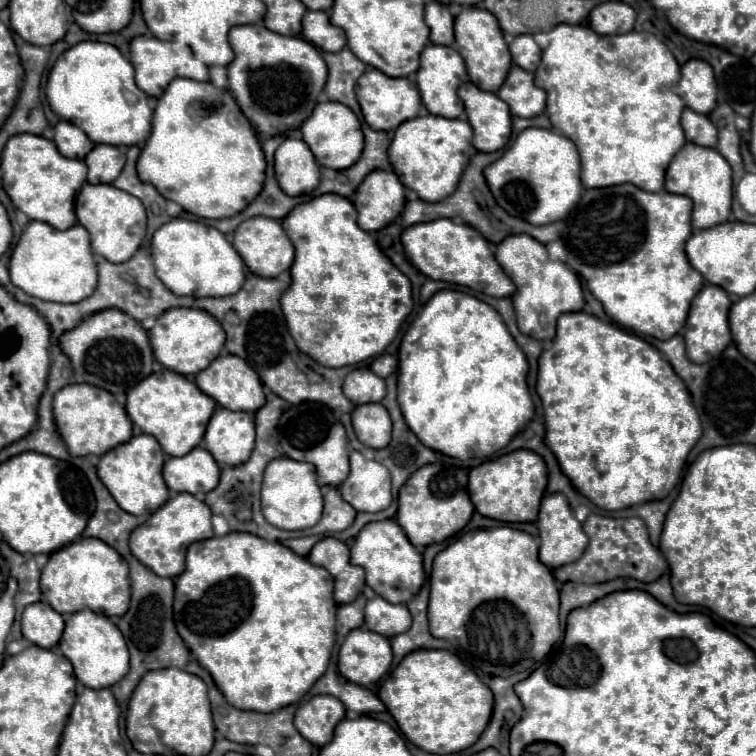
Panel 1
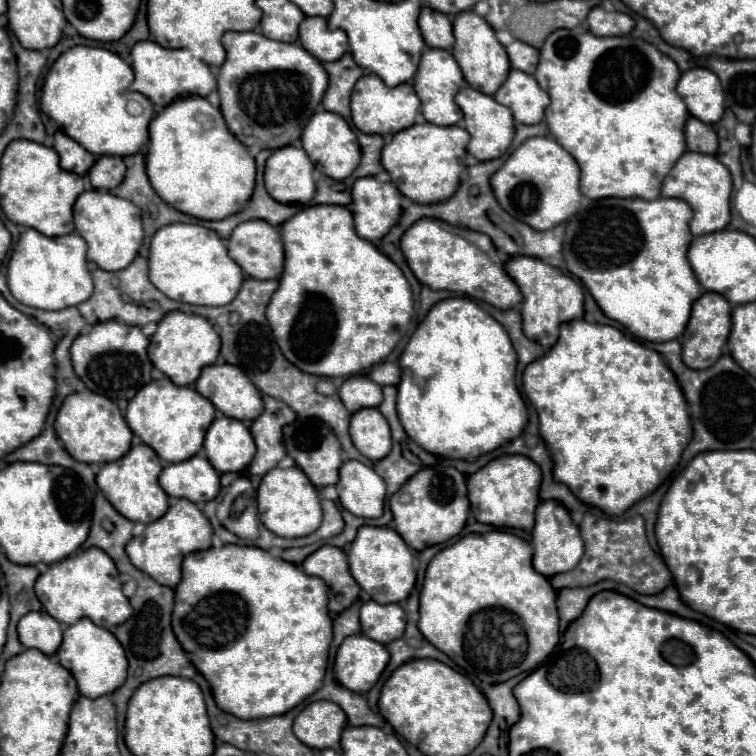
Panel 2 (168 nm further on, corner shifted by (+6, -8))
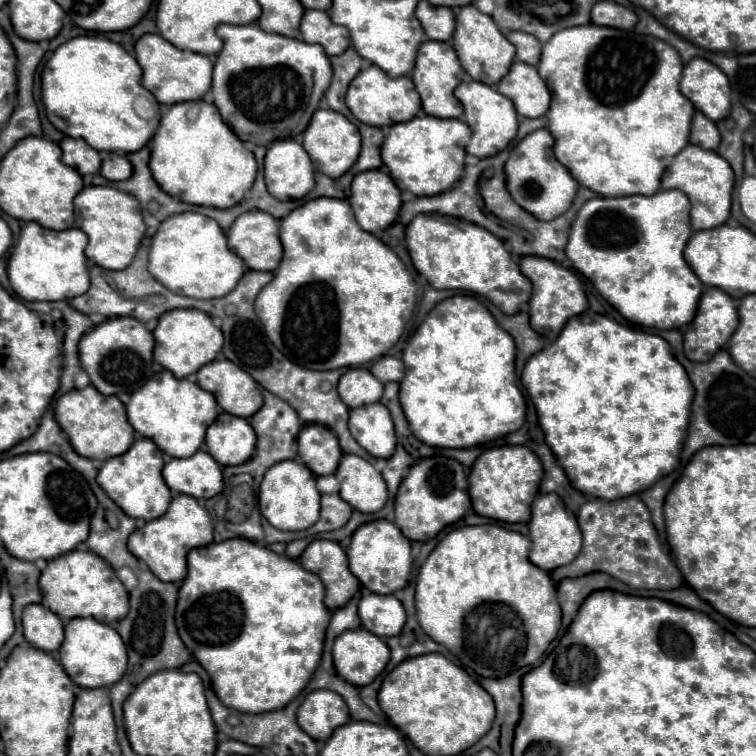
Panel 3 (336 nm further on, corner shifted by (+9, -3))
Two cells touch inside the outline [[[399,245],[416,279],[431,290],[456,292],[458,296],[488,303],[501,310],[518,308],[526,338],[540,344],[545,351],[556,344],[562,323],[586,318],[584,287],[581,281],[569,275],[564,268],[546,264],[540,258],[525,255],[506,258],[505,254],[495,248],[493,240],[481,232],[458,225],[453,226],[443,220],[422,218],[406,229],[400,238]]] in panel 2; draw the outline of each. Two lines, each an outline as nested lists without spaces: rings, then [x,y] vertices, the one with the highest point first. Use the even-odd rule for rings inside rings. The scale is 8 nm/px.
[[[422,218],[406,229],[400,248],[410,270],[422,285],[435,291],[456,292],[501,310],[518,308],[522,296],[514,280],[506,274],[506,255],[495,248],[488,235],[453,226],[443,220]]]
[[[525,255],[506,258],[504,268],[522,296],[518,309],[522,317],[523,333],[526,338],[540,344],[545,351],[556,344],[562,323],[586,318],[584,287],[581,281],[569,275],[564,268],[554,267],[540,258]]]

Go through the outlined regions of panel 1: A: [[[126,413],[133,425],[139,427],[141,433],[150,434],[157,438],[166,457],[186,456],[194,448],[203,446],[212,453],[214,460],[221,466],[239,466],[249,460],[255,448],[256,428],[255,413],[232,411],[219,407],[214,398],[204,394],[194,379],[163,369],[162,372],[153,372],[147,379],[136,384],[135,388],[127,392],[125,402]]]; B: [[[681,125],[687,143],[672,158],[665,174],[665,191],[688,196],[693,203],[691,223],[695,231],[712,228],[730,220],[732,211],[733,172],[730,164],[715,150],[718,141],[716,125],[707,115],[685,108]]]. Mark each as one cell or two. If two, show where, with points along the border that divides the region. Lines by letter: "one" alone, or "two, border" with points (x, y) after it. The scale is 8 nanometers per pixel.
A: two, border (217, 405), (205, 427), (201, 441), (202, 445)
B: two, border (687, 142), (691, 141), (714, 148)

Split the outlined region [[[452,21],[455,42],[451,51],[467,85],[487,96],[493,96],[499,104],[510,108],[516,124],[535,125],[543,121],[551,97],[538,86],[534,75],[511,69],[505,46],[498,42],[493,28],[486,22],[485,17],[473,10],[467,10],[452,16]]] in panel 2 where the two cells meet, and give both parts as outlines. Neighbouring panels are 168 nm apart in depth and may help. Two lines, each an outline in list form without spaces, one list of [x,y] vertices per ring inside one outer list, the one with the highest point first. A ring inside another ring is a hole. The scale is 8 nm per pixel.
[[[473,10],[459,12],[452,16],[452,21],[455,42],[451,51],[457,60],[458,67],[461,68],[464,80],[471,88],[478,89],[487,96],[493,96],[511,72],[505,46],[498,42],[493,28],[486,22],[485,17],[476,14]]]
[[[511,69],[494,100],[510,108],[516,124],[535,125],[543,121],[551,97],[538,86],[534,75]]]

